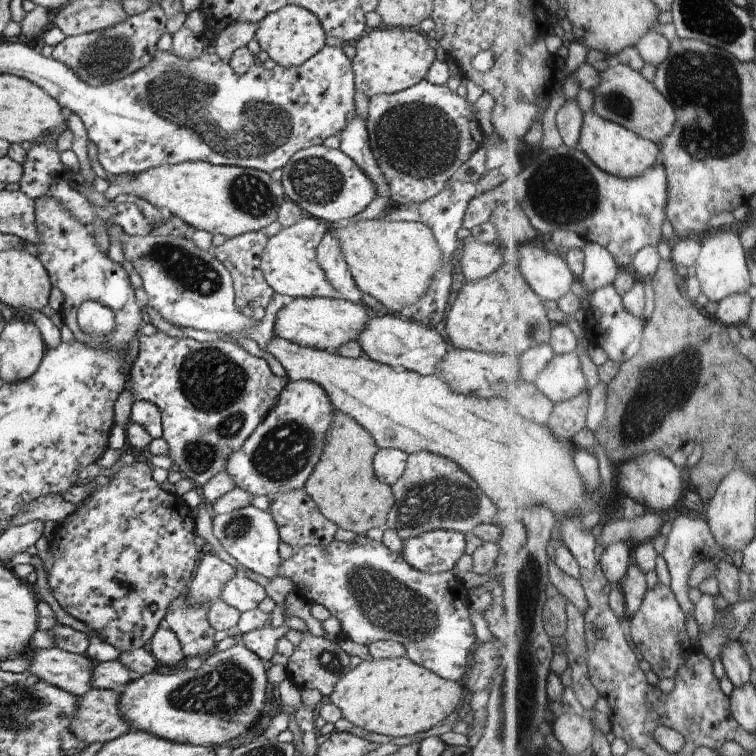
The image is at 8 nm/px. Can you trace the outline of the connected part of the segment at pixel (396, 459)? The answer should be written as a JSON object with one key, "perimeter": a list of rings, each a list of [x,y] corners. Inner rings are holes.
{"perimeter":[[[394,448],[377,450],[373,459],[376,478],[392,487],[403,476],[407,464],[407,454]]]}

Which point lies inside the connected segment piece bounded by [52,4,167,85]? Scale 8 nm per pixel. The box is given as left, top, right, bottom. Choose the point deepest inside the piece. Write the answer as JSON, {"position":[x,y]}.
{"position":[98,59]}

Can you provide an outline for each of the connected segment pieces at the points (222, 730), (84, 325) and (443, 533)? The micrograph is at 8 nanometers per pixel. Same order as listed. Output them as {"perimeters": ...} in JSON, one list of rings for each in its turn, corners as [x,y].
{"perimeters":[[[[236,645],[225,652],[204,655],[197,670],[158,669],[142,674],[122,688],[121,712],[131,724],[131,730],[145,731],[153,736],[174,742],[217,747],[236,738],[242,738],[252,730],[262,715],[266,715],[267,672],[265,663],[246,646]]],[[[85,301],[77,311],[77,324],[88,335],[101,337],[115,330],[115,315],[95,301]]],[[[434,530],[403,541],[403,560],[418,571],[441,574],[453,571],[465,554],[465,536],[452,530]]]]}

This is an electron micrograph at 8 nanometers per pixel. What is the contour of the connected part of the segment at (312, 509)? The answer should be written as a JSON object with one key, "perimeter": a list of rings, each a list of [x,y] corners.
{"perimeter":[[[304,488],[274,496],[269,512],[278,526],[281,542],[290,545],[293,551],[307,545],[328,547],[328,544],[335,540],[336,524],[318,511],[314,500],[305,492]]]}

